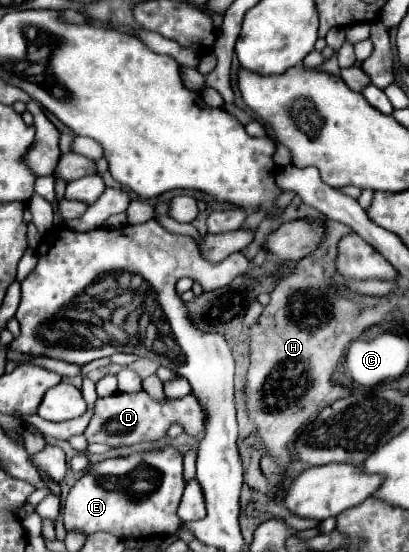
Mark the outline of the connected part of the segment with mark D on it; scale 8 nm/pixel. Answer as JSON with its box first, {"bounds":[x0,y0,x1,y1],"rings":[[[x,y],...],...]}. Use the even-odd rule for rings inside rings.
{"bounds":[84,390,204,448],"rings":[[[144,390],[138,394],[112,394],[108,398],[96,400],[94,416],[84,430],[84,436],[88,442],[102,442],[112,448],[118,448],[138,442],[154,442],[166,434],[172,422],[180,422],[184,426],[184,432],[190,436],[202,434],[204,416],[198,400],[194,400],[194,394],[188,394],[182,400],[166,400],[164,404],[150,398]]]}

